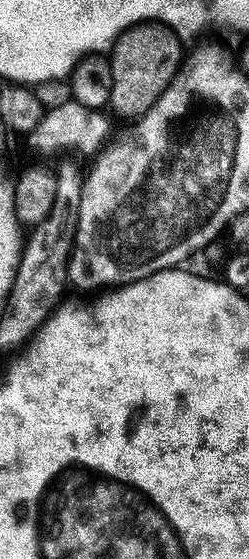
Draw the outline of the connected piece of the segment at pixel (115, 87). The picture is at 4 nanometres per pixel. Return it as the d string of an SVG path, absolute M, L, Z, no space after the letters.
M143 22L124 30L118 36L108 55L111 68L111 96L108 109L114 110L121 118L136 120L159 100L159 96L169 87L171 80L181 68L183 61L182 39L177 37L170 26L162 22Z

